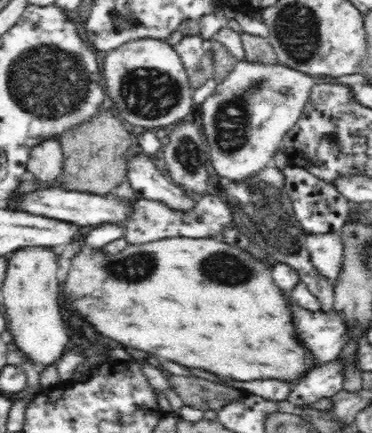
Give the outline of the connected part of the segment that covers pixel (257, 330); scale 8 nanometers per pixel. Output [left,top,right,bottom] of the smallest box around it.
[64,237,314,386]

